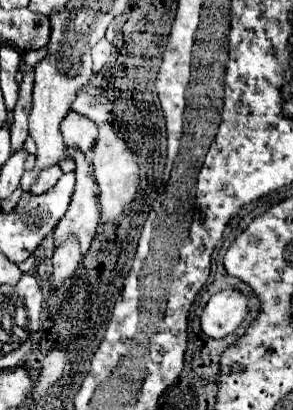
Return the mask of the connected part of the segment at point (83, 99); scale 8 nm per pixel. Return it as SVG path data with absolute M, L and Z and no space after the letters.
M80 91L72 103L72 111L76 113L82 113L88 117L88 93L86 91Z

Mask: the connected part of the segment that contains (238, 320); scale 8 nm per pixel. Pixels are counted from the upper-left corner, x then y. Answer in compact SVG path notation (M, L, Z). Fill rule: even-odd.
M224 289L210 297L202 311L202 331L212 339L228 337L248 317L248 295L240 289Z

